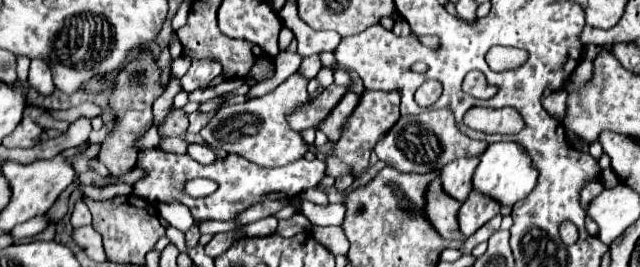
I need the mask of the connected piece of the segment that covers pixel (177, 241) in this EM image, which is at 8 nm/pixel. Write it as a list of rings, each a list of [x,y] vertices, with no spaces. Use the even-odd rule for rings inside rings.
[[[168,226],[165,235],[176,245],[179,251],[188,251],[184,242],[184,233],[172,226]]]

